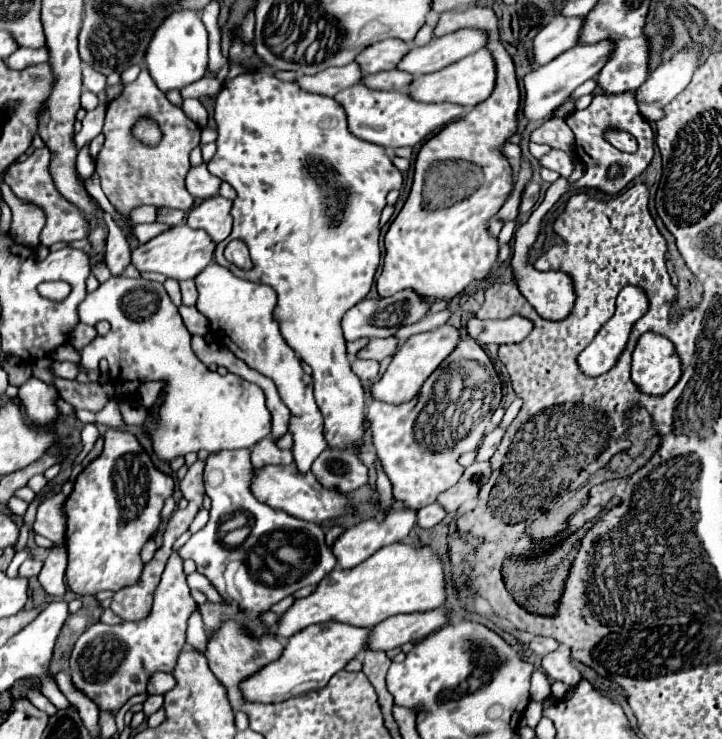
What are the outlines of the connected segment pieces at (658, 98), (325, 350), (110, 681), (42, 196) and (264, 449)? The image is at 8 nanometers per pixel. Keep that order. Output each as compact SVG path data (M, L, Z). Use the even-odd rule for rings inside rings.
M699 47L681 49L649 75L647 83L637 89L637 101L645 119L657 121L663 117L663 107L691 83L699 57Z
M241 29L233 31L229 61L247 67L249 71L229 79L217 101L217 153L207 163L209 171L219 179L233 185L237 199L233 201L233 231L227 241L217 243L215 261L237 277L247 281L271 285L277 293L275 317L281 323L281 333L295 355L313 369L315 399L325 419L323 435L333 449L349 449L363 445L363 421L365 421L365 395L359 377L351 371L351 359L345 351L345 339L341 331L343 315L367 297L373 275L381 261L379 249L379 217L385 197L391 189L401 189L403 177L393 167L383 147L355 137L347 129L347 115L343 107L325 95L303 91L297 83L285 83L275 77L271 67L263 63L253 43L243 43ZM241 239L247 243L253 267L243 271L225 261L225 243Z
M175 551L161 575L161 583L155 591L153 609L147 619L135 623L125 621L121 625L95 623L77 639L69 659L69 675L75 689L95 701L99 711L109 711L111 715L117 715L117 711L133 695L147 691L147 681L153 673L173 671L177 657L185 645L187 619L195 609L197 603L193 601L185 581L183 559Z
M47 147L36 149L25 161L15 161L3 175L3 181L13 189L13 193L19 199L31 201L31 203L39 205L45 211L47 223L45 223L45 227L41 231L41 243L47 245L47 247L51 247L53 243L59 243L59 241L71 243L71 241L77 241L77 239L87 239L87 235L89 235L87 217L73 203L63 199L63 195L57 191L57 187L53 183L53 177L49 173L50 157L51 153Z
M265 437L259 443L255 443L251 459L253 459L255 469L263 469L265 465L289 465L289 463L293 463L291 451L279 449L271 437Z

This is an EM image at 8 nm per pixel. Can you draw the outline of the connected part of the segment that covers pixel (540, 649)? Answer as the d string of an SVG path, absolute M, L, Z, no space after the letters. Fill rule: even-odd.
M533 637L531 643L529 643L529 647L543 657L543 655L555 651L559 647L559 643L555 639L547 639L547 637Z

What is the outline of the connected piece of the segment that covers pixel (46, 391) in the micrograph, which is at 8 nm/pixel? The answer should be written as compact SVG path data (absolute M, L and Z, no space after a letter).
M35 377L27 379L19 387L19 401L25 407L27 417L33 423L39 423L43 427L49 425L51 421L55 421L59 415L59 411L55 407L55 399L57 399L55 389Z

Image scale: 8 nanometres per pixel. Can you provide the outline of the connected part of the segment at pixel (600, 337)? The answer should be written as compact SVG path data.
M625 287L620 291L616 299L615 315L600 329L593 341L577 358L577 363L585 375L589 375L589 377L603 375L617 363L617 359L621 357L621 353L627 345L627 339L629 339L629 333L635 325L635 319L641 319L647 313L647 309L649 309L649 299L641 287L637 287L637 289Z

